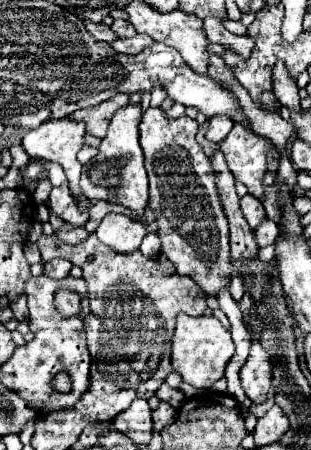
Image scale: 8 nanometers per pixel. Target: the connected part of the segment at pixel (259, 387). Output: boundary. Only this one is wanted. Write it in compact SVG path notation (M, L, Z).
M252 342L250 356L246 364L240 370L240 380L246 396L254 404L264 404L268 390L270 390L270 380L272 380L272 358L268 350L262 348L260 342Z

